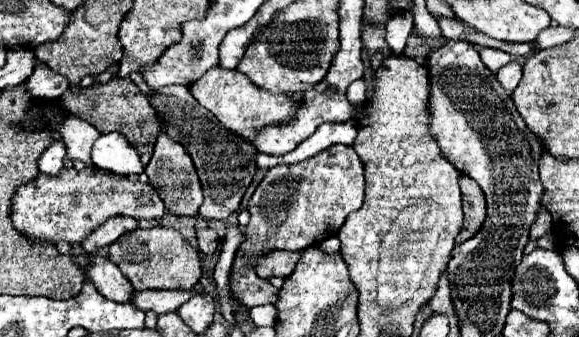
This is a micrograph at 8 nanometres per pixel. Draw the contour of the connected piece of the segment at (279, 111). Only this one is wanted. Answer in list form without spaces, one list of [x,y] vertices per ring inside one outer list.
[[[221,66],[207,70],[195,84],[189,86],[189,90],[195,100],[207,110],[211,110],[225,128],[237,132],[237,136],[249,140],[251,144],[255,144],[257,132],[261,132],[259,128],[265,128],[269,124],[285,124],[285,120],[289,120],[289,116],[297,112],[297,104],[301,104],[301,96],[265,92],[263,88],[257,88],[243,72],[223,70]]]

